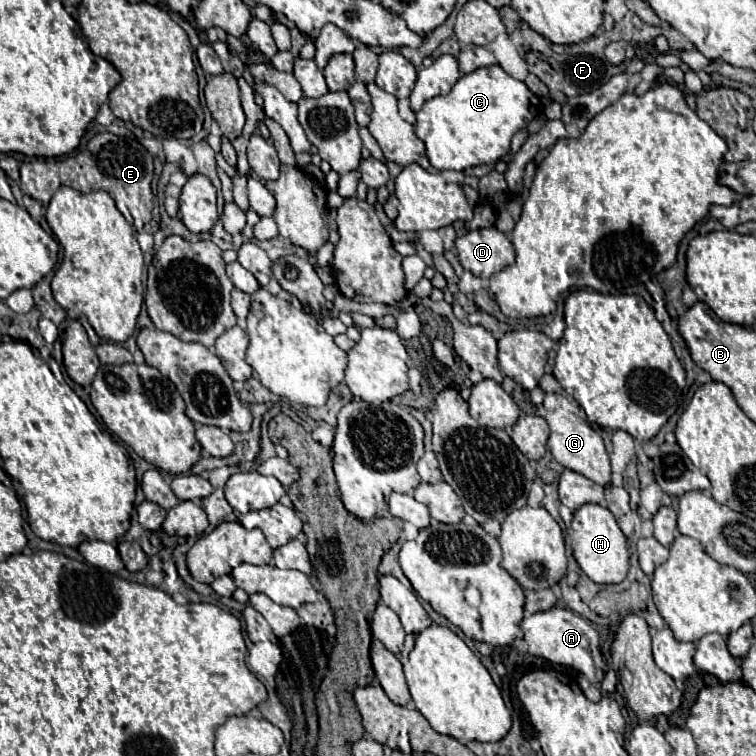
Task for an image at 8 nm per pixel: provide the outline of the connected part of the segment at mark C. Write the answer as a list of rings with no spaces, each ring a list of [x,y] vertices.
[[[499,65],[481,67],[463,75],[445,97],[425,101],[421,111],[417,111],[415,133],[425,143],[431,165],[439,171],[465,171],[473,165],[497,163],[509,153],[511,137],[539,115],[541,107],[535,105],[533,99],[539,97]]]

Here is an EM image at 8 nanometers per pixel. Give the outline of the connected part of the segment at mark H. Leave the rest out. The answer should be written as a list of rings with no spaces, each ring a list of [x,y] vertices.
[[[583,505],[573,513],[573,523],[569,525],[569,535],[571,535],[571,547],[573,547],[573,557],[577,559],[579,567],[583,573],[595,581],[595,583],[621,583],[627,577],[629,571],[629,549],[627,549],[627,537],[619,529],[615,517],[611,511],[603,505]]]

